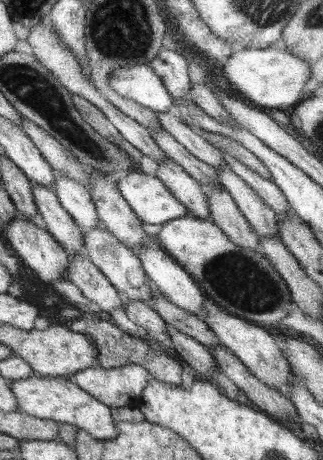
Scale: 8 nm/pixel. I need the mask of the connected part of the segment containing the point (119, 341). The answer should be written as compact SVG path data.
M107 316L102 319L76 319L71 326L69 326L73 332L79 334L85 334L87 337L94 341L94 345L98 349L97 365L103 368L119 368L120 366L127 366L128 364L139 364L149 373L152 378L157 379L166 385L180 385L181 386L181 374L183 374L183 366L179 359L172 357L167 352L156 352L145 342L146 335L140 335L137 337L129 336L123 332L119 326L117 326Z

